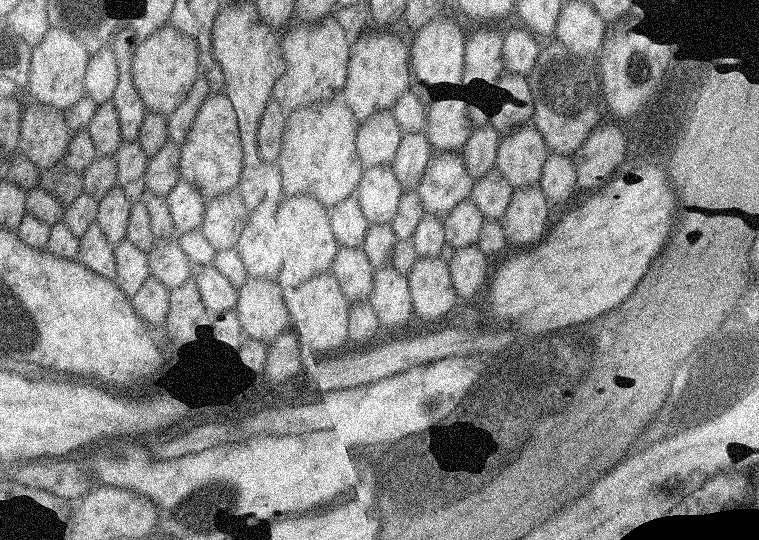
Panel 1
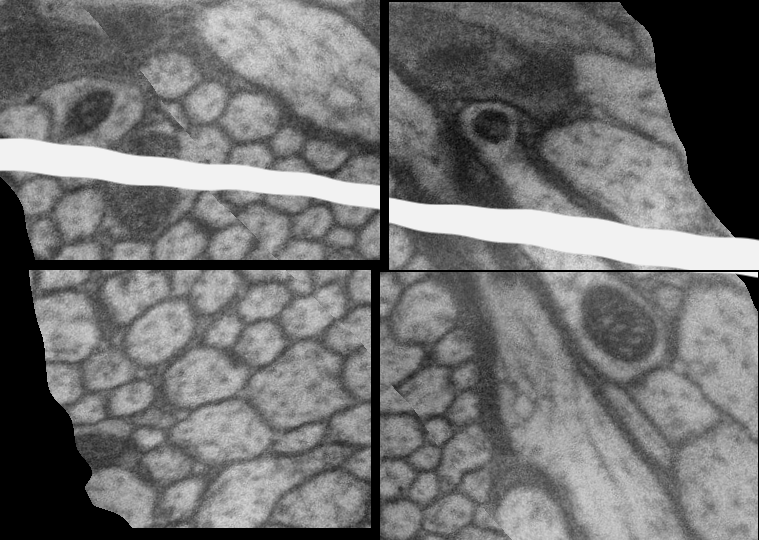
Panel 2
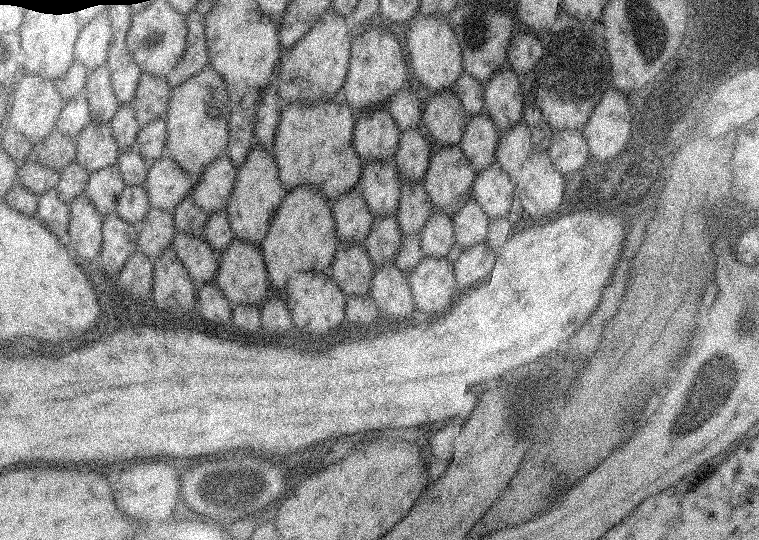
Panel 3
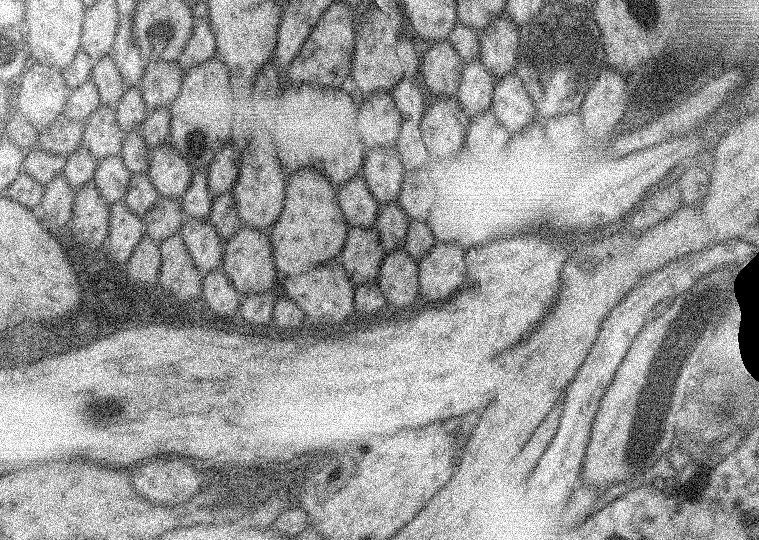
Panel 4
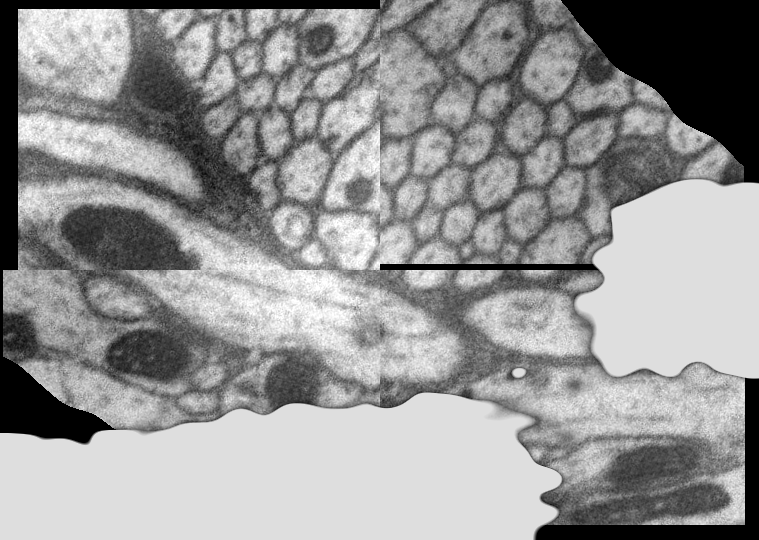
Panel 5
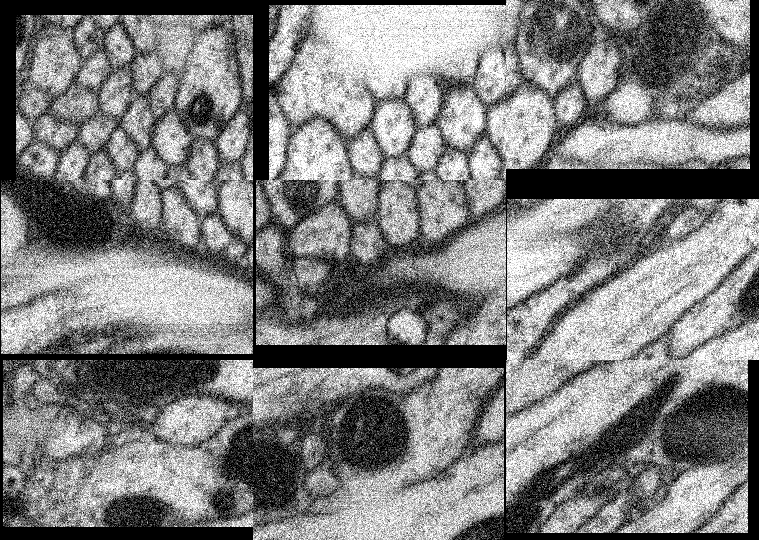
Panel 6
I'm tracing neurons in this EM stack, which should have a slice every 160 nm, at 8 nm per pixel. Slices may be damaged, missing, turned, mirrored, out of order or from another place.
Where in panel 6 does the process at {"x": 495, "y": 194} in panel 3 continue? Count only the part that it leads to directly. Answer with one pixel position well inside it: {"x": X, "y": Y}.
{"x": 503, "y": 127}

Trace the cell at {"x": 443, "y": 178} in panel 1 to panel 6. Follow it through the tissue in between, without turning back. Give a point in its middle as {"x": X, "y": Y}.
{"x": 462, "y": 117}

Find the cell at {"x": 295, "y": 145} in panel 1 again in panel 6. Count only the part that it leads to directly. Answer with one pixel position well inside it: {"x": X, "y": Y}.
{"x": 324, "y": 81}

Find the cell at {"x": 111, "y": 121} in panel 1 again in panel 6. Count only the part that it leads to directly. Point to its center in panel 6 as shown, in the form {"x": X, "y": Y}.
{"x": 118, "y": 46}

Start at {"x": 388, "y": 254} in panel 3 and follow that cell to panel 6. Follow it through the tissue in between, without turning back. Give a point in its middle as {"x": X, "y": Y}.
{"x": 398, "y": 174}

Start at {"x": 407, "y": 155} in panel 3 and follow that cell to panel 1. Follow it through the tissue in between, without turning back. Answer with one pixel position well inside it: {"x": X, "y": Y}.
{"x": 414, "y": 151}

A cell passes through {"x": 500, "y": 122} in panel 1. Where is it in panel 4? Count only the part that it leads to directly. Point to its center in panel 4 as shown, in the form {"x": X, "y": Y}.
{"x": 499, "y": 43}

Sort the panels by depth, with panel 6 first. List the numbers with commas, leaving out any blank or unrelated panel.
6, 5, 4, 3, 2, 1

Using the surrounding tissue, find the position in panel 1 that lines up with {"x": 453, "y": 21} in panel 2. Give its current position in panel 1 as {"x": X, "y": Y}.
{"x": 544, "y": 421}

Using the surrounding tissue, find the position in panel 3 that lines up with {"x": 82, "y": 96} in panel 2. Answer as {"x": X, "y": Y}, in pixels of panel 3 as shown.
{"x": 662, "y": 47}

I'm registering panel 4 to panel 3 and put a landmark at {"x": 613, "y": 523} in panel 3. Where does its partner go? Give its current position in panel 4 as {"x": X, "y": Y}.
{"x": 606, "y": 520}

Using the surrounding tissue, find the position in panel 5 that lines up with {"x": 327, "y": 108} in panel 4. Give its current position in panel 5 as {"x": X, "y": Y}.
{"x": 410, "y": 81}

